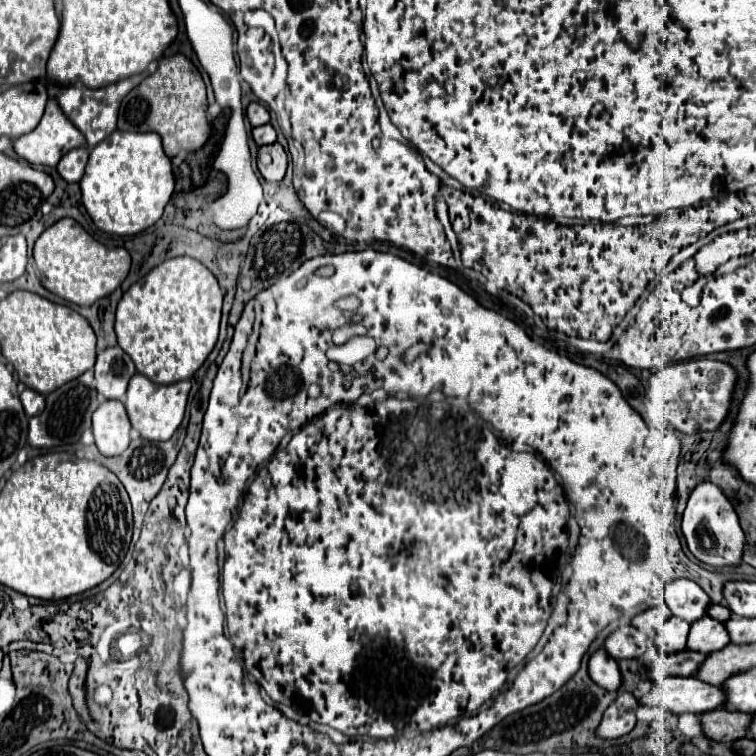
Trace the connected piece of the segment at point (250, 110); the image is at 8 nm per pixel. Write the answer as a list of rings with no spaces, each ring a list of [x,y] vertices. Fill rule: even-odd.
[[[250,102],[250,104],[248,104],[248,108],[246,108],[246,116],[248,116],[248,122],[250,122],[252,128],[256,128],[256,126],[264,126],[264,124],[270,122],[270,114],[268,114],[268,110],[266,110],[262,104],[258,104],[258,102]]]

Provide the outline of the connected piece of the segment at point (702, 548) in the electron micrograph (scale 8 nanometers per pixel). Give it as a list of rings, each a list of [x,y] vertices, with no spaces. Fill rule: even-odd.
[[[702,482],[694,488],[694,492],[690,494],[688,506],[684,510],[682,532],[684,532],[684,538],[686,538],[688,550],[702,564],[716,566],[716,568],[740,564],[746,538],[744,538],[744,532],[738,524],[738,516],[736,516],[732,504],[728,502],[724,492],[716,484]]]

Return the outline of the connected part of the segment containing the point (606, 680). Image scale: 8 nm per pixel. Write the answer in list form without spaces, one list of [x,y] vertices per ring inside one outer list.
[[[604,648],[592,654],[588,662],[588,672],[590,672],[590,678],[608,692],[616,692],[622,686],[622,674],[620,674],[618,662],[612,660],[612,656],[608,656]]]

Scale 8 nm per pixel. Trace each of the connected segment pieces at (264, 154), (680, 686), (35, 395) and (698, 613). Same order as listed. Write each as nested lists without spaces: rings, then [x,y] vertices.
[[[276,142],[276,144],[268,144],[268,146],[260,146],[258,150],[258,170],[264,176],[264,180],[268,182],[278,182],[284,178],[286,174],[286,152],[284,148]]]
[[[664,678],[662,684],[654,686],[644,698],[640,698],[644,706],[662,706],[674,714],[692,712],[702,714],[716,710],[726,704],[726,694],[722,686],[704,684],[702,680],[688,678]]]
[[[26,388],[26,390],[20,394],[20,400],[22,400],[24,410],[26,410],[28,416],[36,416],[36,414],[40,414],[40,412],[44,410],[44,396],[42,396],[40,392],[36,392],[36,390]]]
[[[680,578],[666,586],[666,604],[670,606],[674,616],[692,624],[692,622],[700,620],[702,616],[706,616],[710,598],[692,580]]]

